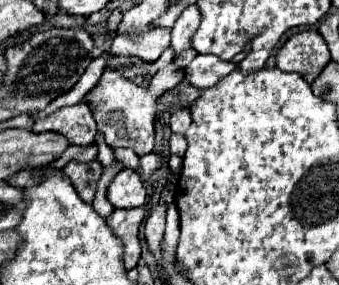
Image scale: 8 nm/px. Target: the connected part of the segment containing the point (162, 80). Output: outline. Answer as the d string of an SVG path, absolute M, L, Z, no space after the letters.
M174 61L160 69L152 78L150 86L146 89L135 85L131 79L123 77L115 69L105 69L99 83L85 95L85 103L93 111L93 119L97 121L97 129L105 133L105 141L109 147L129 147L139 157L153 151L155 143L155 111L157 111L157 98L165 91L172 89L184 80L184 69Z

